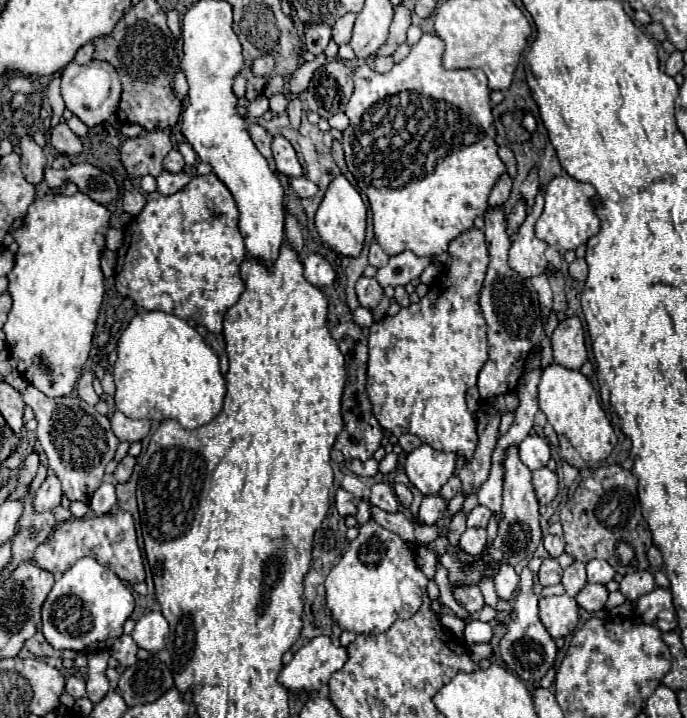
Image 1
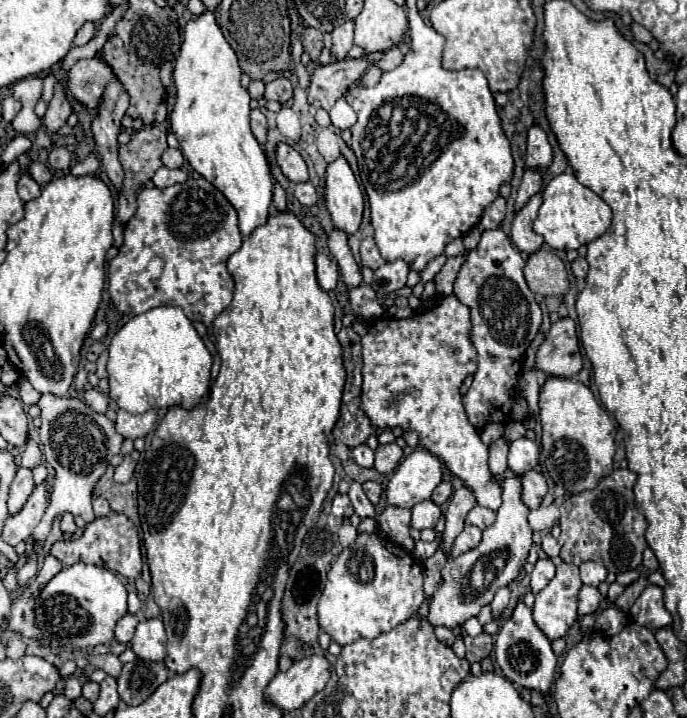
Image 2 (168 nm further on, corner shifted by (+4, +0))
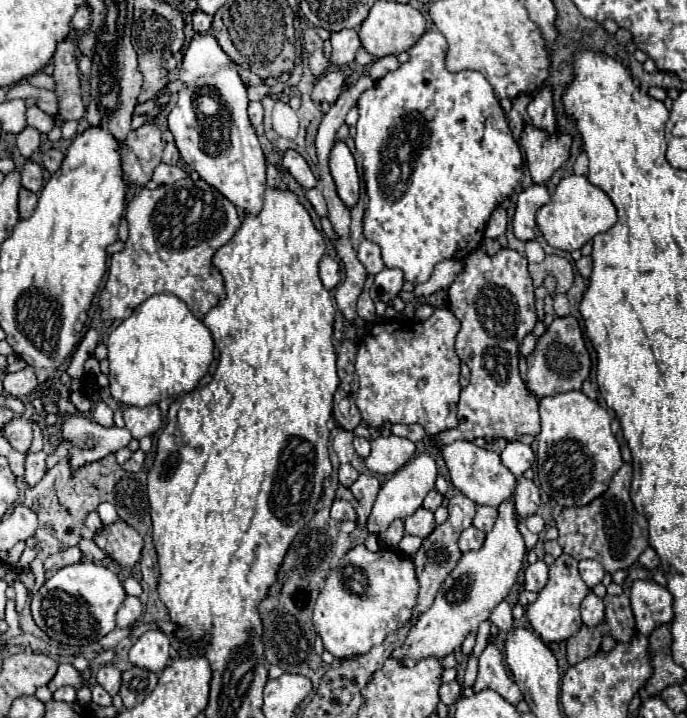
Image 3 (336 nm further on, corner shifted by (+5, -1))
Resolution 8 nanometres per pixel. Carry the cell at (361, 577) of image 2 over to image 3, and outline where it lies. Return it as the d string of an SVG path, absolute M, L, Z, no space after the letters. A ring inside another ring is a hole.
M357 545L349 549L339 561L339 567L331 571L319 593L313 611L315 631L333 657L347 659L351 655L363 655L373 645L381 645L387 635L411 617L417 593L419 583L411 559L391 549L371 553L365 545Z

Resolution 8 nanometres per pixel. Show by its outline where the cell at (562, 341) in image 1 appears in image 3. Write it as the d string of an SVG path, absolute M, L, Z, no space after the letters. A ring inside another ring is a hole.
M573 315L555 317L547 331L537 339L533 353L527 357L527 367L527 389L537 399L567 391L581 391L583 381L587 381L591 373L591 355L587 351L579 321Z

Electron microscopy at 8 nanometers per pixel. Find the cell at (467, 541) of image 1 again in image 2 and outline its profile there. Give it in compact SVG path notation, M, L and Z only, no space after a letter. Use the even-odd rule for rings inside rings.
M466 526L454 540L452 544L452 556L460 556L472 548L476 548L480 544L480 538L482 538L482 530L476 528L476 526Z

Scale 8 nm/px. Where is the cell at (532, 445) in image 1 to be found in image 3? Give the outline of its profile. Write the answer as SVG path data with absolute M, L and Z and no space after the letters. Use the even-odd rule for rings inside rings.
M521 441L507 443L507 447L501 453L501 463L515 475L521 477L535 461L533 449L529 445L523 445Z

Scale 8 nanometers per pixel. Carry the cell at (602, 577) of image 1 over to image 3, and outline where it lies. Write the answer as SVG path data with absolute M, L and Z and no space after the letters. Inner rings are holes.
M583 559L579 561L579 573L581 573L581 579L587 583L587 587L593 589L597 583L601 583L605 569L595 559Z

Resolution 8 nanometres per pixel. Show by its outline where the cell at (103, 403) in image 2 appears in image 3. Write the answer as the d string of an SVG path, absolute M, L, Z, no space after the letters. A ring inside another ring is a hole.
M103 401L95 405L95 409L93 409L91 415L93 415L95 423L99 423L99 425L103 425L103 427L111 427L111 425L113 425L113 411L111 411Z

